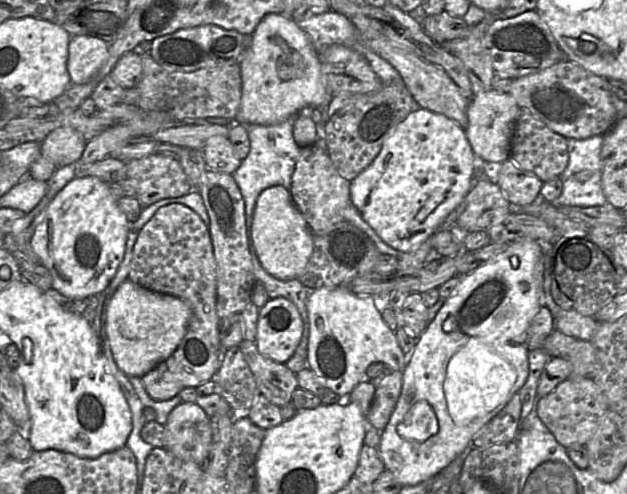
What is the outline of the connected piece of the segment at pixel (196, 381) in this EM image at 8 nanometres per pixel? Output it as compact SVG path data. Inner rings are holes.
M170 204L157 210L139 232L133 247L128 279L148 290L181 298L189 305L191 311L187 331L175 351L142 377L144 387L150 397L165 401L177 396L183 388L197 387L211 380L220 367L224 350L220 345L219 319L216 313L213 246L209 229L199 215L183 204Z

